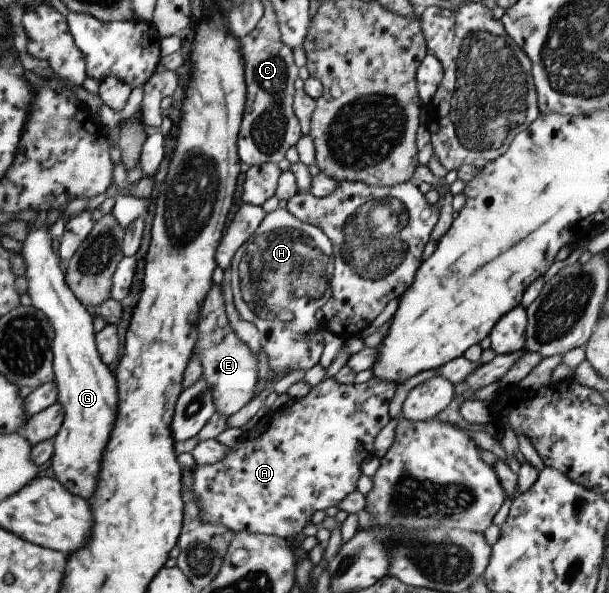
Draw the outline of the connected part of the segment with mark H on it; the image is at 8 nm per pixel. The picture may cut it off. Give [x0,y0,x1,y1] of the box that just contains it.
[228,208,332,376]

